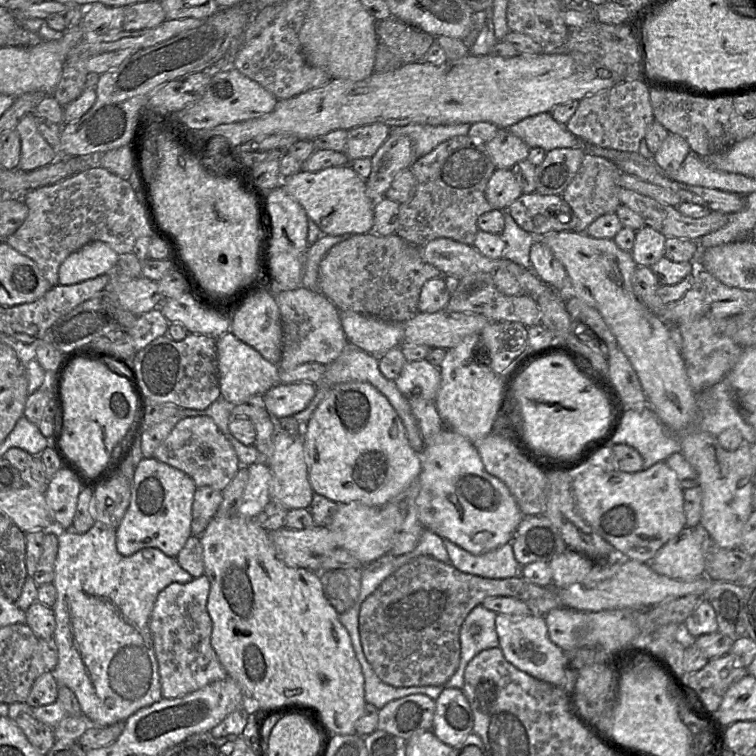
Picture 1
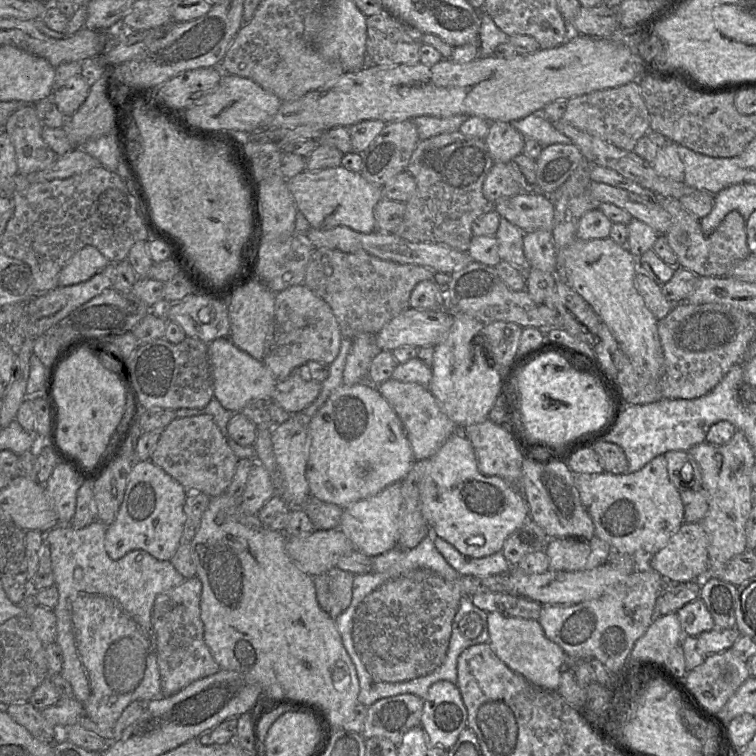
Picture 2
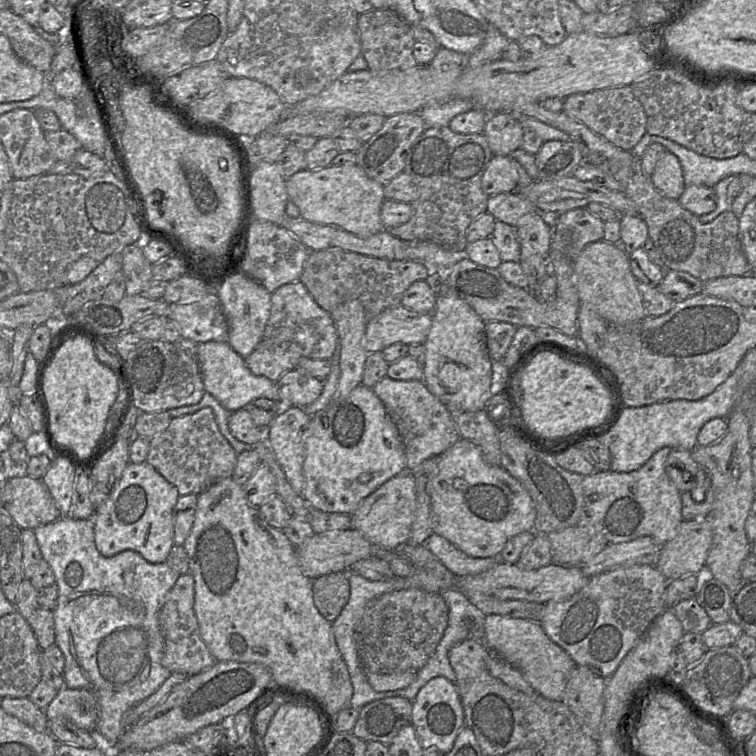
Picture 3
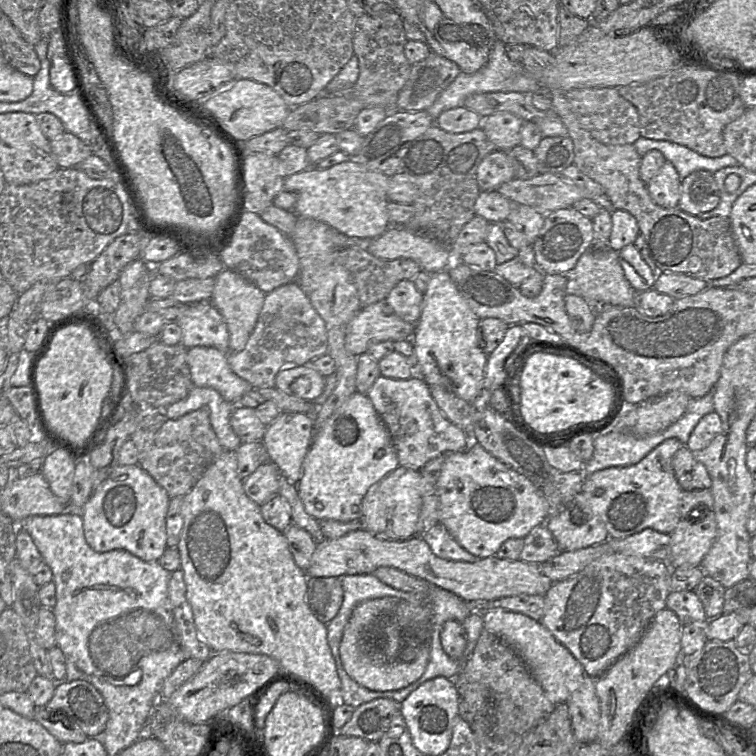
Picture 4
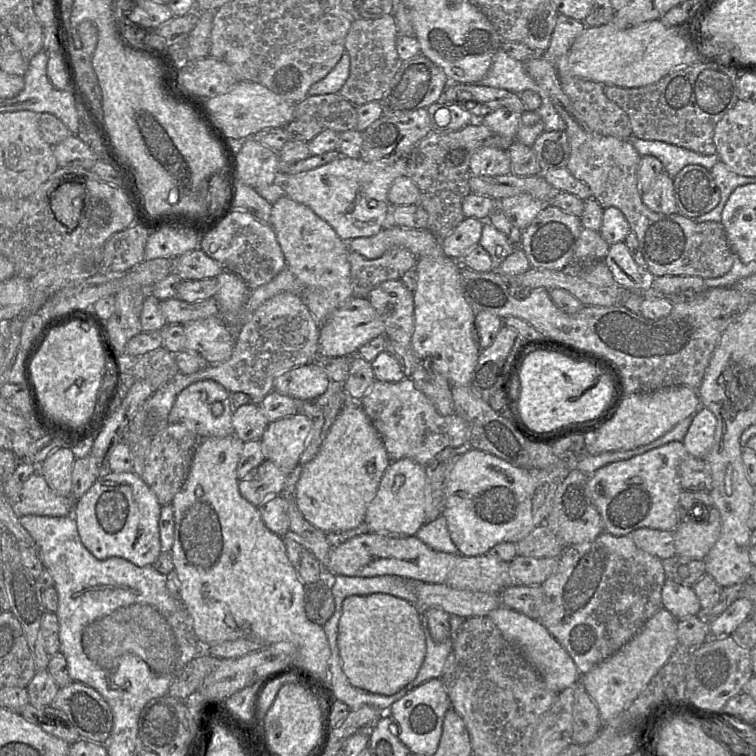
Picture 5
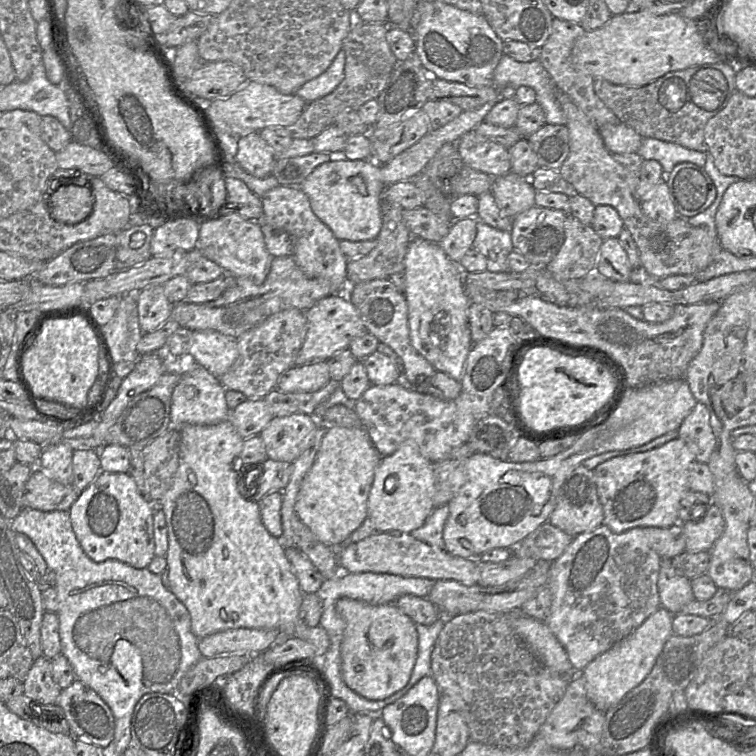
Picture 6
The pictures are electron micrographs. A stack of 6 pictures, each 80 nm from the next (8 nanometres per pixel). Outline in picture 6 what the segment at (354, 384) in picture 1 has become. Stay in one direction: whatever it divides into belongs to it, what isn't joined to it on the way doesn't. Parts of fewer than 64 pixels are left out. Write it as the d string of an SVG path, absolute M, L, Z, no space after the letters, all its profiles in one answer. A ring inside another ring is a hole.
M327 426L316 459L302 481L295 512L324 544L344 541L368 517L368 497L381 455L365 428Z

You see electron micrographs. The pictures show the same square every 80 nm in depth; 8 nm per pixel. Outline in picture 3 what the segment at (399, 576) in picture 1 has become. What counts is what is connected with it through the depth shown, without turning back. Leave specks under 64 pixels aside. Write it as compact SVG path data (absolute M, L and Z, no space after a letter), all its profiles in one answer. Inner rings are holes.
M408 588L370 601L356 627L359 659L366 674L418 672L433 656L448 624L449 608L439 593Z

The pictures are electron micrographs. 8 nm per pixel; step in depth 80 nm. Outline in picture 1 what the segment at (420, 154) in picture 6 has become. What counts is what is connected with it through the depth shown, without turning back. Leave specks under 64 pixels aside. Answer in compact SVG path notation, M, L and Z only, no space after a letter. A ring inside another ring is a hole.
M350 165L329 167L317 172L301 170L282 178L282 188L305 210L324 235L366 234L374 225L374 202L367 196L366 180Z

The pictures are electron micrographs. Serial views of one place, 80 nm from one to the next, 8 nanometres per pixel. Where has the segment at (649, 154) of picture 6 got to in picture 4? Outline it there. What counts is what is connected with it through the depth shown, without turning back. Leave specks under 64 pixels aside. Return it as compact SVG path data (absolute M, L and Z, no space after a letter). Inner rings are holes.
M640 137L633 145L641 158L651 150L661 152L666 161L673 164L681 181L697 170L715 173L722 168L739 165L738 161L728 154L717 158L708 158L670 141Z

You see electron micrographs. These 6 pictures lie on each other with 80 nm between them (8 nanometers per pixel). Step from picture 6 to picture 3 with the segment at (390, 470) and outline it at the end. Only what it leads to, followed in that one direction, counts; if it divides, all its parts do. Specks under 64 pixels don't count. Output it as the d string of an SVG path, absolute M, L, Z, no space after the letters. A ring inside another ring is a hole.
M409 471L395 476L366 497L351 515L352 528L374 545L395 550L409 541L416 511L416 484Z

